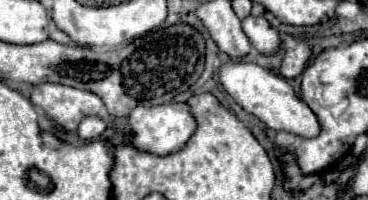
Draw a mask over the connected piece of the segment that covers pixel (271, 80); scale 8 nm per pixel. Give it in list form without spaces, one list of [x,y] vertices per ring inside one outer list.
[[[227,61],[219,67],[219,81],[221,81],[223,89],[247,113],[255,115],[269,129],[287,131],[287,133],[301,135],[301,137],[315,137],[319,133],[317,117],[313,117],[313,111],[301,99],[297,99],[293,87],[287,83],[287,79],[271,73],[269,69],[263,69],[257,63],[249,63],[249,61]]]

